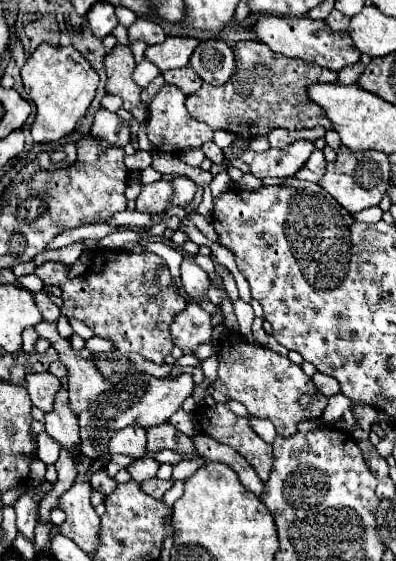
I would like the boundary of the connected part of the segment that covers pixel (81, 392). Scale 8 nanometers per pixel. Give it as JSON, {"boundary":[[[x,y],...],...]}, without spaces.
{"boundary":[[[40,321],[36,325],[36,331],[38,331],[40,337],[44,337],[44,339],[48,339],[52,343],[52,347],[60,355],[60,361],[66,363],[66,369],[72,375],[72,377],[68,377],[70,407],[78,415],[80,411],[84,411],[84,407],[88,407],[90,401],[96,401],[98,395],[104,393],[106,381],[100,375],[100,371],[96,371],[92,359],[82,359],[80,353],[72,349],[70,339],[60,337],[60,333],[56,329],[56,323]]]}

